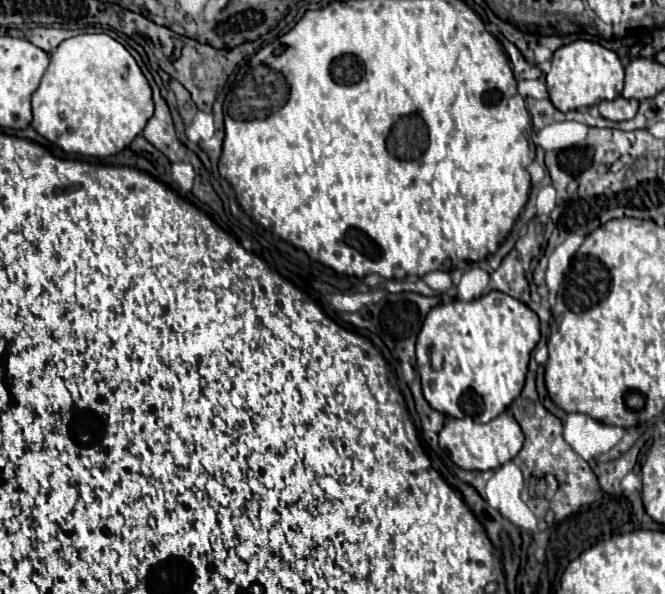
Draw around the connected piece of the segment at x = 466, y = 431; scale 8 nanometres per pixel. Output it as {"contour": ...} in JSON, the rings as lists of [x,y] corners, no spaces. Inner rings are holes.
{"contour":[[[502,412],[498,418],[488,424],[476,420],[450,420],[440,432],[440,448],[450,452],[450,458],[456,466],[464,470],[496,470],[500,464],[512,460],[524,444],[524,434],[510,412]]]}

